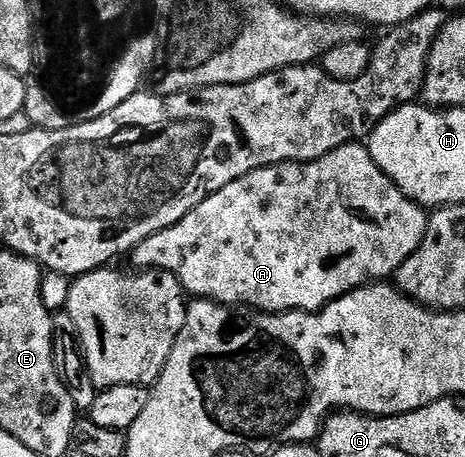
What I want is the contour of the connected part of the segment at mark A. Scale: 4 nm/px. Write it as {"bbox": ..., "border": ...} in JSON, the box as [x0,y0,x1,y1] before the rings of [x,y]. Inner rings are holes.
{"bbox":[128,143,427,313],"border":[[[351,143],[336,147],[336,151],[315,161],[285,161],[279,165],[269,165],[228,183],[228,187],[216,191],[211,197],[204,199],[204,203],[188,211],[188,215],[184,215],[180,223],[164,231],[156,231],[156,235],[139,243],[129,254],[128,260],[138,271],[163,269],[176,275],[182,288],[194,299],[215,301],[218,305],[231,307],[249,307],[259,313],[317,313],[345,293],[360,289],[363,285],[393,278],[394,272],[421,247],[427,220],[427,210],[408,199],[408,195],[404,195],[404,191],[400,191],[400,187],[396,187],[396,183],[392,183],[392,179],[388,179],[388,175],[384,175],[380,167],[376,167],[376,159],[372,159],[369,148],[362,143]]]}

